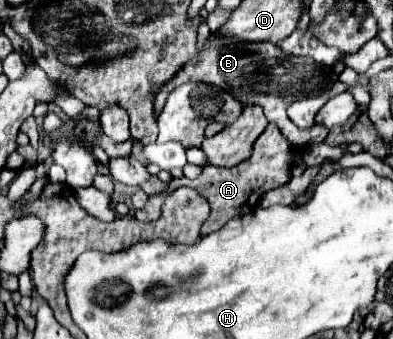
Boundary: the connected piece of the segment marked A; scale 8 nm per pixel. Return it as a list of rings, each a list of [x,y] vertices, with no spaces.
[[[269,123],[263,135],[255,141],[253,155],[245,159],[243,163],[235,167],[203,167],[203,173],[195,181],[173,179],[169,189],[179,189],[181,185],[187,185],[187,187],[193,187],[203,199],[209,201],[211,215],[201,227],[201,235],[207,235],[215,229],[221,229],[229,219],[237,215],[243,217],[259,201],[259,197],[265,191],[285,185],[291,179],[291,165],[293,165],[291,155],[293,155],[293,147],[281,137],[279,129],[273,123]]]

